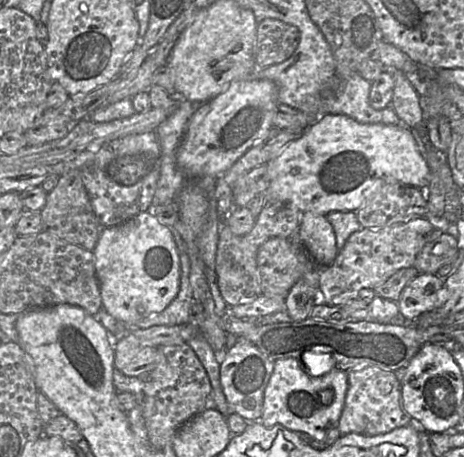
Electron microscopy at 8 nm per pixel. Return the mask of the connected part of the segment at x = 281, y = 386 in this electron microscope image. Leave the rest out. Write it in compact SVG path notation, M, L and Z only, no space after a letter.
M303 356L302 359L287 358L274 361L274 369L264 391L262 415L259 422L266 428L281 425L288 430L303 433L316 440L323 440L331 429L338 427L348 390L348 373L333 368L321 376L313 374L316 373L308 367Z

